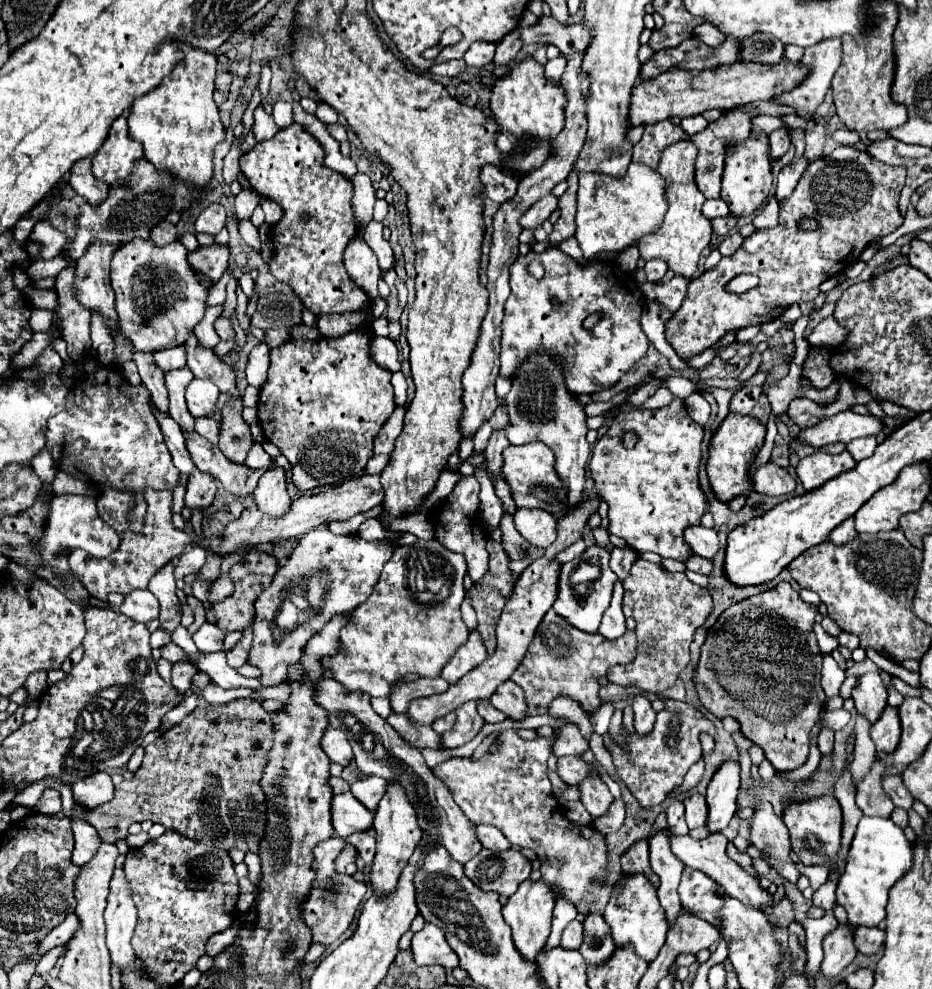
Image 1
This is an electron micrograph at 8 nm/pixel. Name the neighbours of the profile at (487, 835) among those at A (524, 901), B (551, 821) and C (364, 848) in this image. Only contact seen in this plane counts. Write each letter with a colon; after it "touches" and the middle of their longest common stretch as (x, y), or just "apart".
A: apart
B: touches (499, 830)
C: apart

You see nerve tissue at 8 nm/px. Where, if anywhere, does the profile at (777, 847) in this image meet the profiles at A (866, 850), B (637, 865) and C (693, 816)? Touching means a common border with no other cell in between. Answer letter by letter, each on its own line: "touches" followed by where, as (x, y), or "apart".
A: apart
B: apart
C: apart

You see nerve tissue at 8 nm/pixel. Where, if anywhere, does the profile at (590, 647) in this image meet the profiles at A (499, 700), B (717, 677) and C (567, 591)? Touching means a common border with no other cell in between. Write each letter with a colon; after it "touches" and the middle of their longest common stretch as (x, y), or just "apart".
A: touches (523, 692)
B: apart
C: touches (572, 624)

